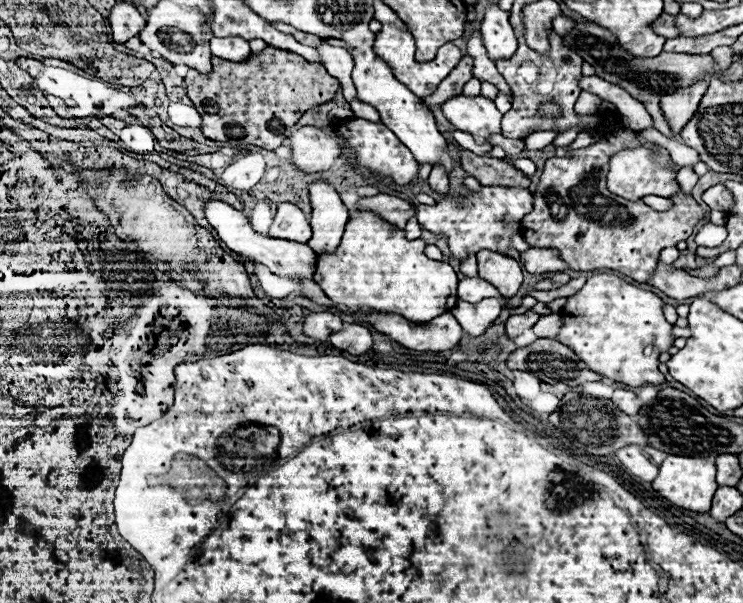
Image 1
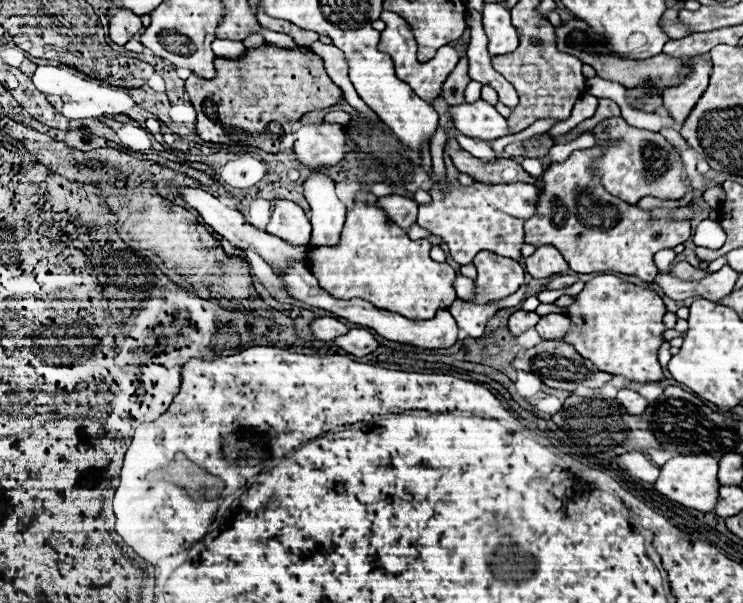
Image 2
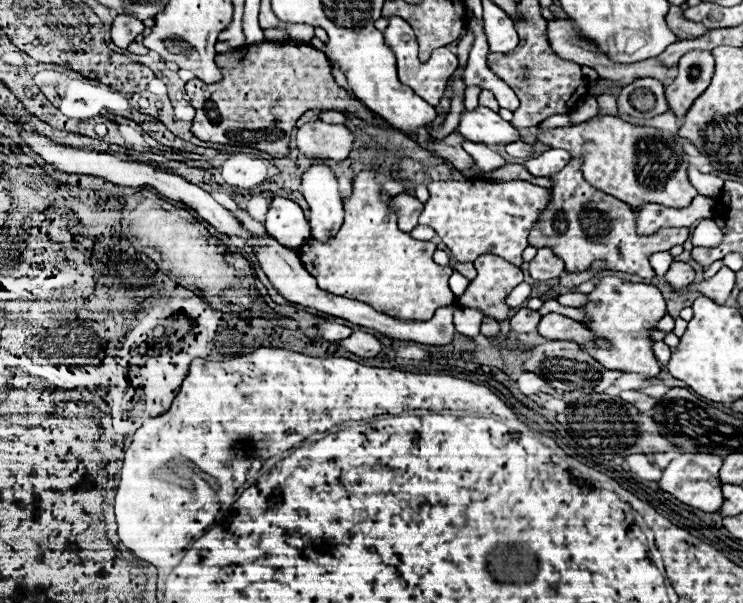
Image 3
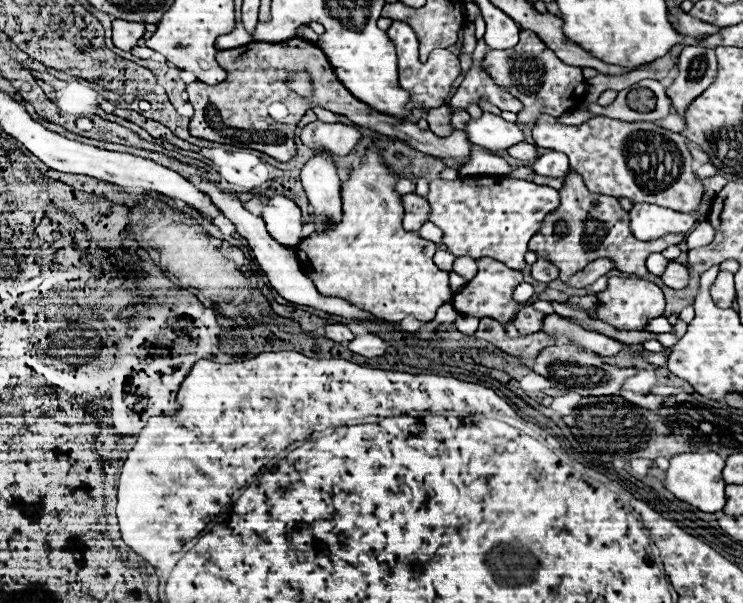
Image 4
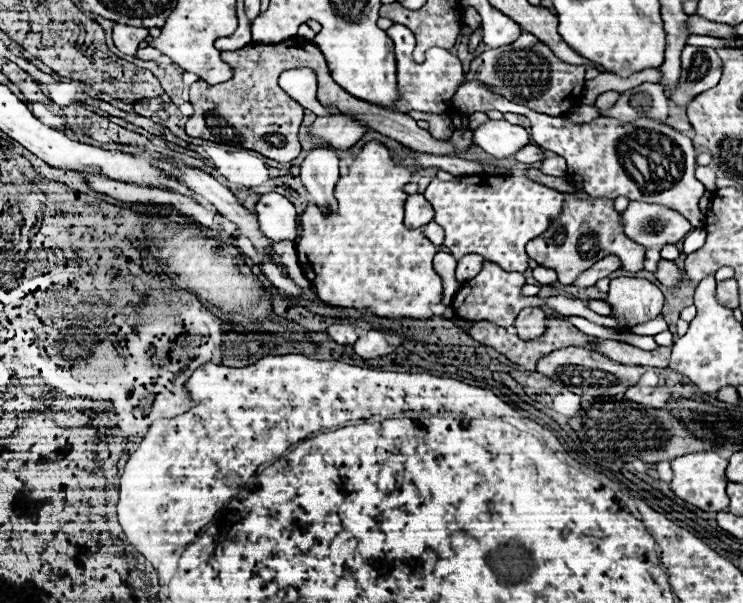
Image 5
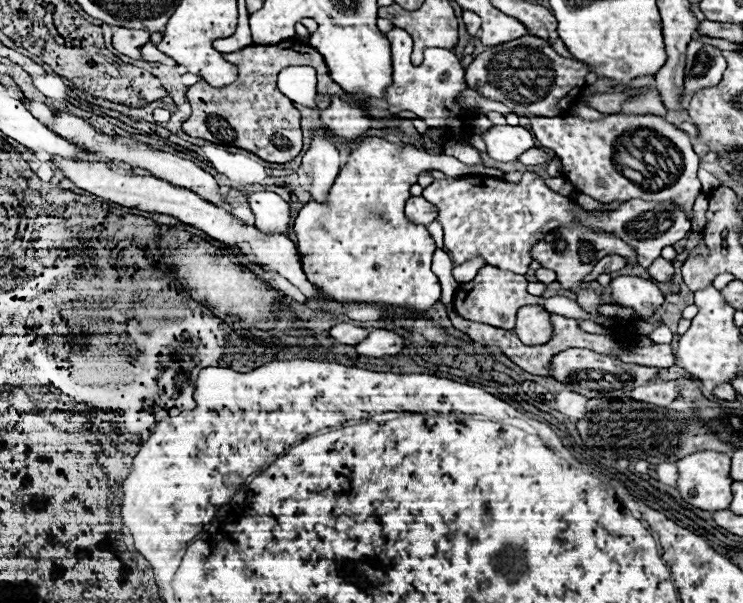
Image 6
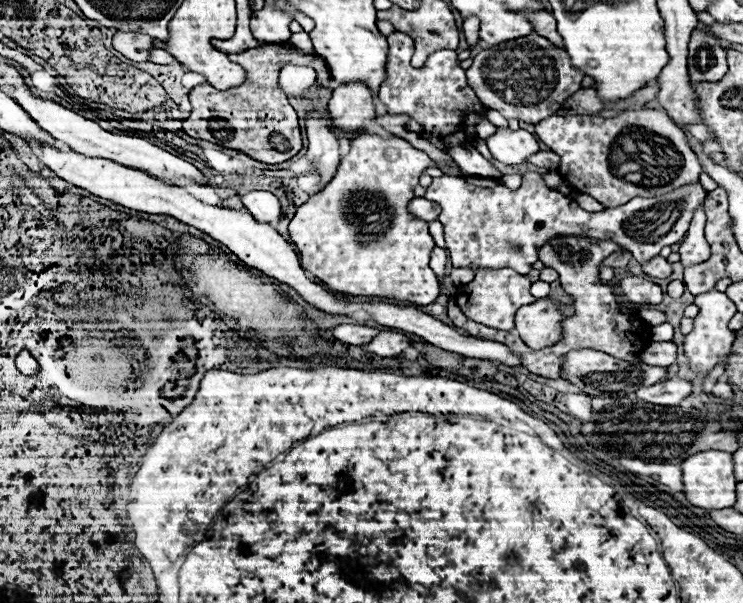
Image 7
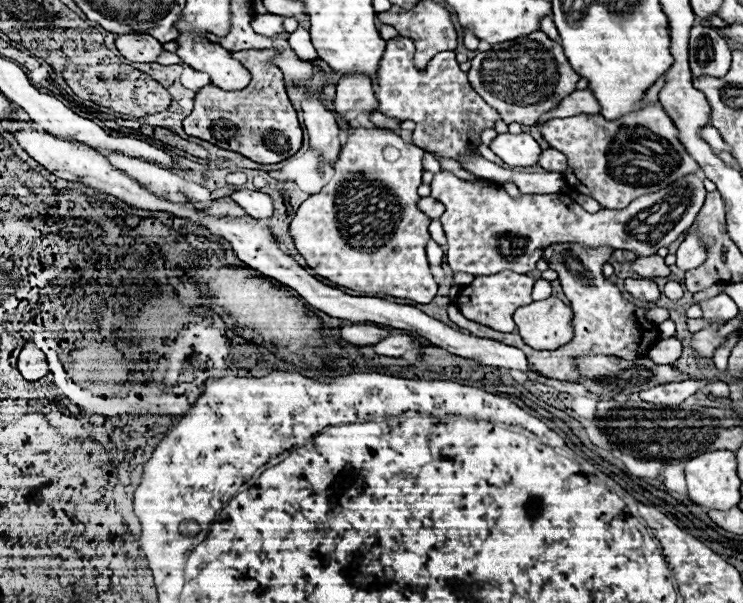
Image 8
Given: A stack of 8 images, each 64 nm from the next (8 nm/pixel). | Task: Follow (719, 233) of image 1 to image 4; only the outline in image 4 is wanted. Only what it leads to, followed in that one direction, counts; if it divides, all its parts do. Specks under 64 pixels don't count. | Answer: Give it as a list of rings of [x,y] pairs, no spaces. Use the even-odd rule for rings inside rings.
[[[704,220],[702,224],[698,224],[688,236],[686,236],[686,242],[688,242],[688,248],[700,248],[700,246],[708,246],[712,240],[714,240],[714,234],[716,230],[712,228],[712,224],[708,220]]]

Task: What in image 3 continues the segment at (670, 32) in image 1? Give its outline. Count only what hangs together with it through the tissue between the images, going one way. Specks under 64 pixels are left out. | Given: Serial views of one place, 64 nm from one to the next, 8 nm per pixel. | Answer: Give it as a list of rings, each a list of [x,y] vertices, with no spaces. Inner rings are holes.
[[[670,6],[666,14],[666,24],[680,40],[684,40],[684,36],[702,36],[708,30],[702,24],[692,24],[690,20],[684,20],[680,6]]]

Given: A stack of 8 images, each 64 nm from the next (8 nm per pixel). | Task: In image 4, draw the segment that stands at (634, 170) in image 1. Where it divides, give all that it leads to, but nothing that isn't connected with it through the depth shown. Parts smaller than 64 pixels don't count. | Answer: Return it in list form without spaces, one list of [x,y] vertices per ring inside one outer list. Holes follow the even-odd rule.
[[[540,116],[538,122],[534,124],[532,136],[534,136],[534,142],[538,146],[550,148],[556,152],[564,152],[570,158],[570,168],[574,172],[582,174],[590,192],[606,194],[606,196],[614,196],[614,198],[628,198],[632,204],[640,204],[640,202],[660,204],[664,208],[672,208],[678,212],[694,212],[698,208],[702,194],[704,194],[702,184],[692,174],[692,154],[688,150],[686,138],[676,134],[676,132],[670,132],[666,128],[660,128],[654,122],[622,122],[622,120],[608,118],[608,116],[594,116],[580,126],[566,126],[566,124],[558,124],[556,118],[552,118],[552,116]],[[632,148],[634,148],[634,154],[650,158],[648,168],[642,170],[642,176],[640,176],[642,184],[640,186],[636,182],[636,174],[628,166],[628,158],[632,156]]]

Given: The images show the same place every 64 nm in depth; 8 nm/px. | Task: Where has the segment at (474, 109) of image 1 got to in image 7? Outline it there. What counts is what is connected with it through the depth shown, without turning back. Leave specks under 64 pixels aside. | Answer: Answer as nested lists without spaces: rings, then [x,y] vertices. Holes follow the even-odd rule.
[[[498,128],[496,134],[492,134],[486,140],[492,158],[516,166],[522,164],[532,152],[538,152],[538,140],[534,134],[526,130],[510,130],[510,128]]]

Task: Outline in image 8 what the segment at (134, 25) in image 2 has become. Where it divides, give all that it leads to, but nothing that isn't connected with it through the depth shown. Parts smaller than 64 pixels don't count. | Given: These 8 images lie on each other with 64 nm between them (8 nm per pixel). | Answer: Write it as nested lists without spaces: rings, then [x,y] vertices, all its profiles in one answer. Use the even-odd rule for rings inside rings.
[[[120,34],[116,36],[116,48],[130,62],[156,62],[162,52],[162,44],[148,34]]]

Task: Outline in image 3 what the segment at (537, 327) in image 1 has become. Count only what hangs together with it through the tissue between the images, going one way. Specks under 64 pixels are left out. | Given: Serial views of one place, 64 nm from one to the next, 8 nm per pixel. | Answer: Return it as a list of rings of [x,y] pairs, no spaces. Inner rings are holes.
[[[554,312],[542,316],[542,320],[538,322],[538,332],[548,340],[572,340],[578,344],[596,340],[596,336],[592,336],[586,326]]]

